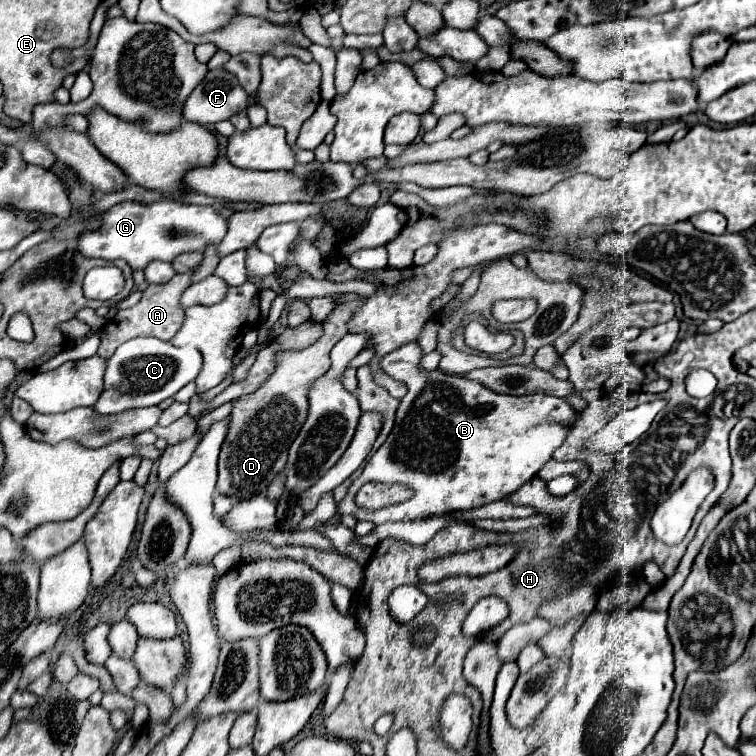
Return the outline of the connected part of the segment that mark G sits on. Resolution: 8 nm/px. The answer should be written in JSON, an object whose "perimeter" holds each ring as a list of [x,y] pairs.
{"perimeter":[[[122,202],[112,206],[110,210],[96,214],[92,220],[98,220],[100,226],[96,230],[86,228],[78,236],[78,252],[86,258],[102,258],[102,260],[126,260],[132,270],[144,270],[144,266],[152,260],[172,262],[182,252],[194,252],[204,250],[204,246],[218,244],[226,234],[226,220],[218,216],[218,212],[212,206],[186,206],[178,202],[154,202],[148,206],[142,206],[138,202]]]}

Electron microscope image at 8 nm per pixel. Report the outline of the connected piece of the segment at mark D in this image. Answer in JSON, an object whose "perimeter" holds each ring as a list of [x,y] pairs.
{"perimeter":[[[360,302],[338,304],[322,322],[324,332],[312,346],[278,352],[276,368],[268,380],[256,392],[232,400],[230,432],[226,434],[218,460],[216,490],[220,494],[260,494],[274,480],[278,474],[278,458],[290,448],[306,420],[308,386],[330,368],[330,350],[348,334],[348,318],[358,306]]]}

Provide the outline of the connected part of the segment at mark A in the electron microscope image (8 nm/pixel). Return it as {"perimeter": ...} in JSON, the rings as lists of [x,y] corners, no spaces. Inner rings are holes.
{"perimeter":[[[218,246],[206,248],[206,252],[202,252],[202,254],[204,254],[204,260],[202,260],[202,264],[200,264],[198,268],[194,268],[192,272],[176,274],[176,276],[174,276],[170,282],[166,282],[166,284],[148,284],[148,288],[146,288],[144,294],[142,294],[142,300],[140,300],[136,306],[132,306],[132,308],[128,308],[128,310],[118,310],[118,314],[114,316],[114,320],[106,322],[106,324],[102,326],[102,330],[100,330],[102,342],[100,342],[100,348],[98,348],[98,356],[110,358],[120,344],[124,344],[126,340],[136,338],[136,336],[154,336],[154,338],[160,338],[160,340],[170,340],[170,338],[178,332],[178,328],[180,328],[180,324],[182,324],[182,318],[184,318],[184,312],[182,312],[182,308],[180,308],[180,302],[178,302],[178,300],[180,300],[180,294],[182,294],[192,282],[202,280],[202,278],[214,274],[216,264],[220,262]]]}

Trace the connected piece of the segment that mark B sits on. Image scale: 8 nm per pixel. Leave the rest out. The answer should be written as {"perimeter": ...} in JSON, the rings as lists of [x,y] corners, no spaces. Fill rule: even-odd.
{"perimeter":[[[416,342],[382,356],[380,368],[390,378],[404,382],[408,394],[400,400],[390,436],[374,452],[370,462],[366,462],[344,500],[336,504],[338,514],[350,514],[356,520],[368,520],[378,526],[384,522],[424,520],[446,512],[472,510],[502,500],[538,474],[552,458],[552,452],[562,446],[576,418],[574,408],[564,398],[548,398],[546,394],[496,394],[464,376],[438,370],[420,372],[420,358],[422,354]],[[366,482],[402,484],[412,490],[412,496],[406,502],[374,512],[360,510],[354,506],[354,494]]]}

